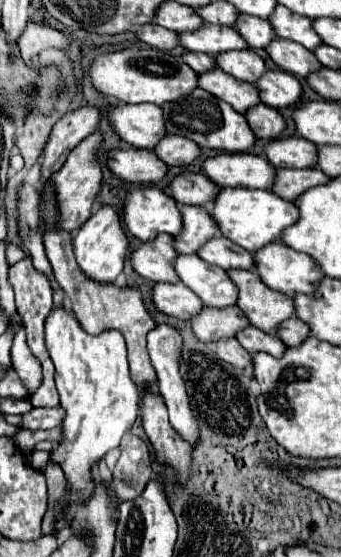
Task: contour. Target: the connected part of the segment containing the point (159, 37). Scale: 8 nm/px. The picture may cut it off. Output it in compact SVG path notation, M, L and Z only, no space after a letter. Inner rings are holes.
M150 23L148 27L140 27L138 29L138 39L148 43L150 47L154 49L160 49L160 51L168 51L168 49L174 49L178 43L180 43L180 35L176 31L168 31L156 23Z

